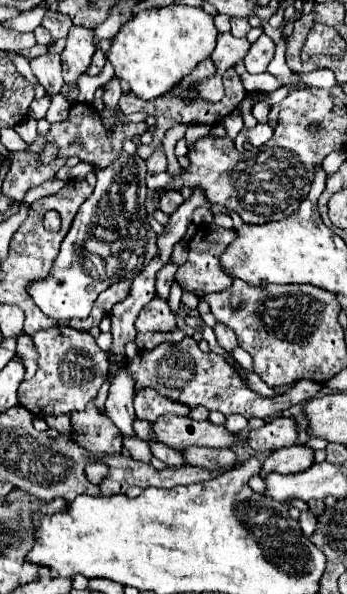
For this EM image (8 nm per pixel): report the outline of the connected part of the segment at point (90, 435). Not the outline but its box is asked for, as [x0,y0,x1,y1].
[71,402,121,484]

